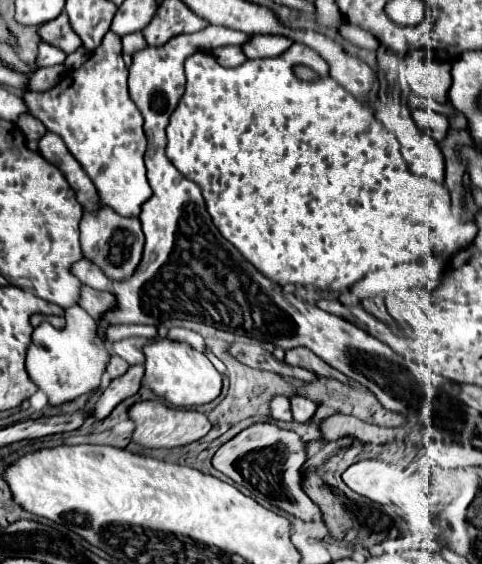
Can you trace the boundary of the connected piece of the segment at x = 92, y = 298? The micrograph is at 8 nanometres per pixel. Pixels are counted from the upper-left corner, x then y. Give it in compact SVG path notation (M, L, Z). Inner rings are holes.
M83 288L79 306L85 308L95 320L101 320L109 310L113 310L117 304L117 298L113 292L99 292L93 288Z

